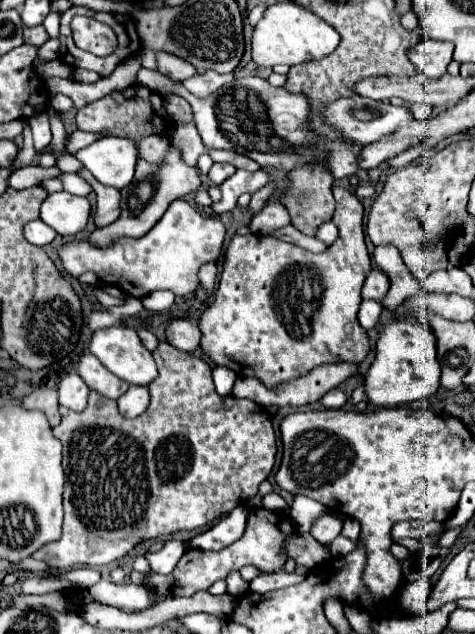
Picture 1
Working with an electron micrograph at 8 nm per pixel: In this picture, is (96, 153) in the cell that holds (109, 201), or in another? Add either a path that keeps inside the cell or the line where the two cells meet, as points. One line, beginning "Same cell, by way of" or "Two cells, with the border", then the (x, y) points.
Two cells, with the border (84, 167), (87, 170), (89, 170), (89, 172), (94, 176), (94, 179), (97, 179), (102, 185), (112, 186), (113, 188), (120, 189)

